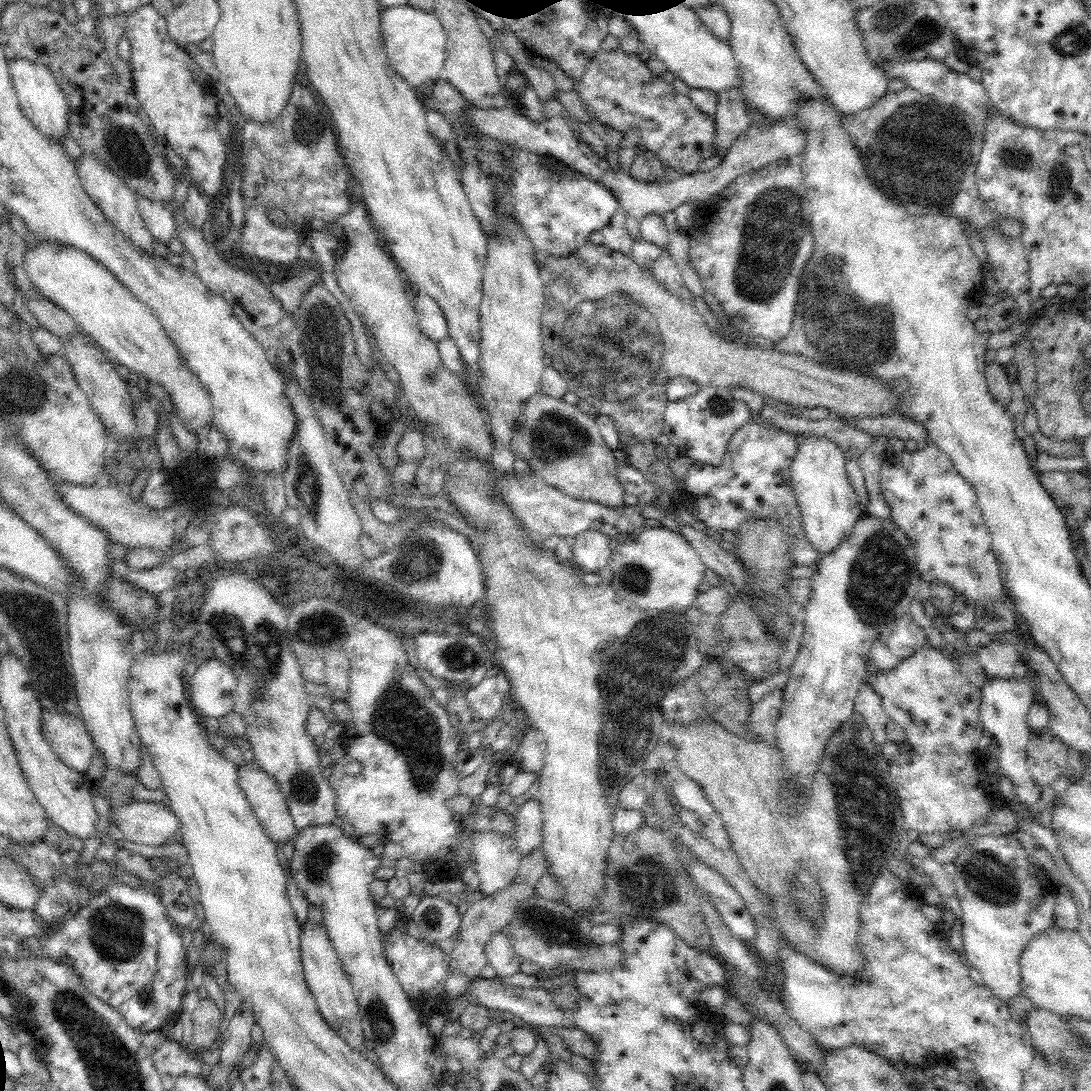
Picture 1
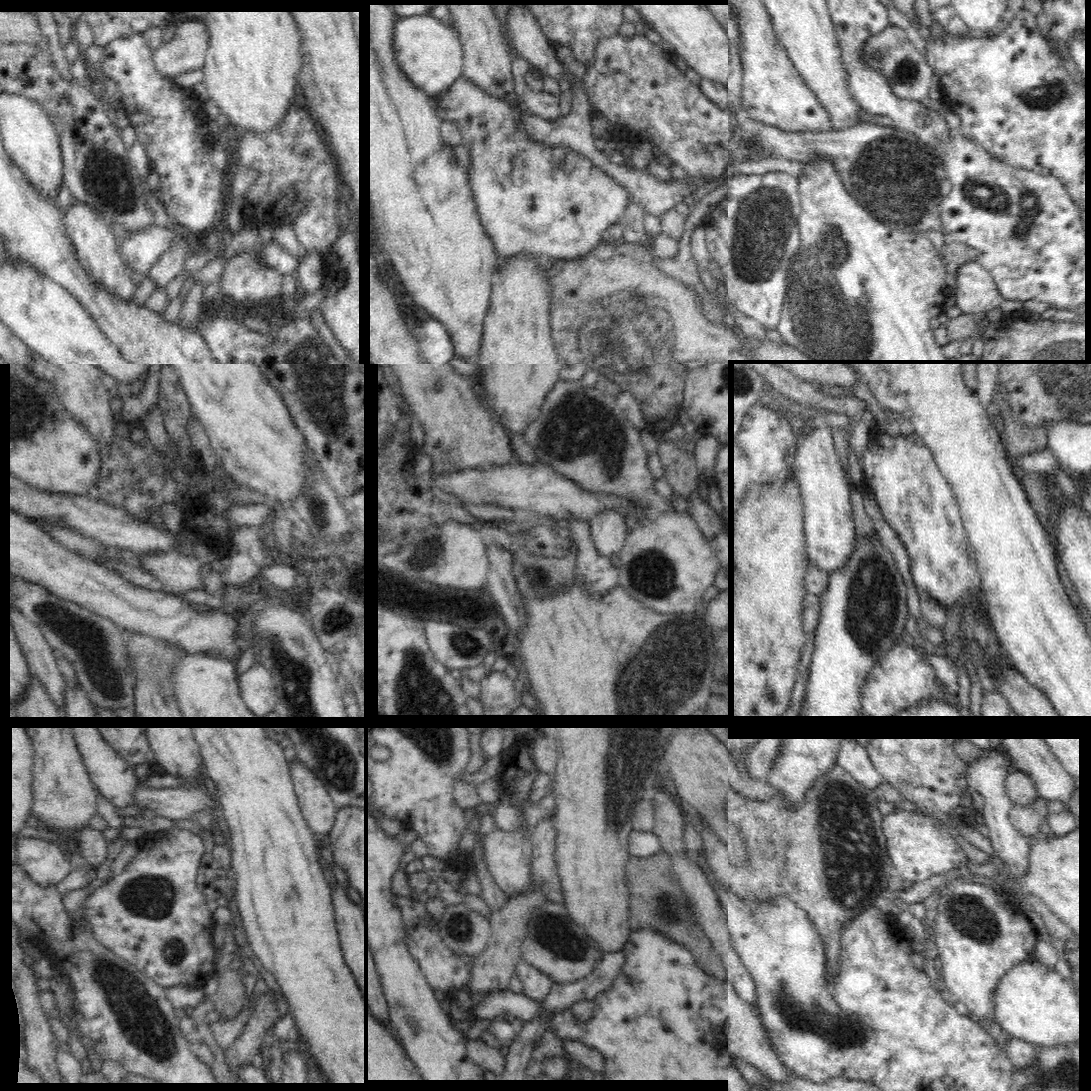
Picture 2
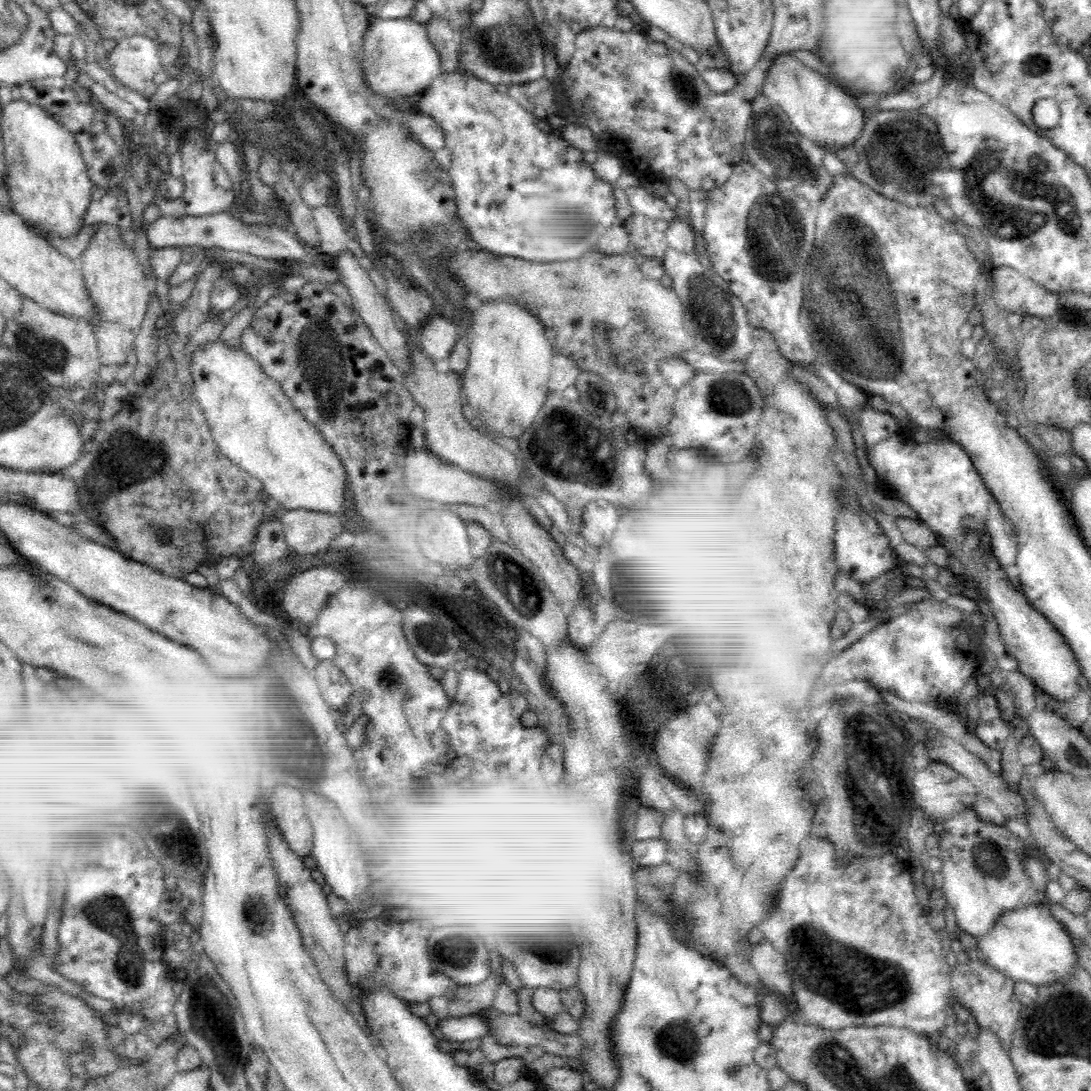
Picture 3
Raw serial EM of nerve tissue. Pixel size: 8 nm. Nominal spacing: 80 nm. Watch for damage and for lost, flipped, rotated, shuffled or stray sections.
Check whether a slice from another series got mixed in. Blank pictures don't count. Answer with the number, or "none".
none

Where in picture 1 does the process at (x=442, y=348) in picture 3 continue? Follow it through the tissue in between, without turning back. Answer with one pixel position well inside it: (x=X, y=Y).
(x=432, y=320)

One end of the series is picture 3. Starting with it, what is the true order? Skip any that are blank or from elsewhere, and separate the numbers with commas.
3, 2, 1

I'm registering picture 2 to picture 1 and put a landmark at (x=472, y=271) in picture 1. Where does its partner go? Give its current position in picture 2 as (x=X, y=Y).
(x=481, y=285)

